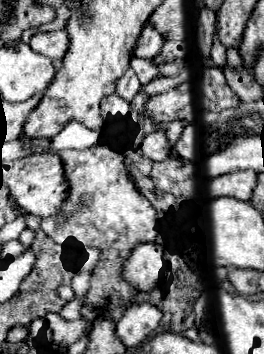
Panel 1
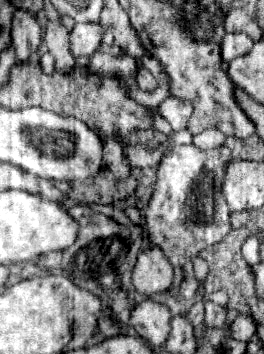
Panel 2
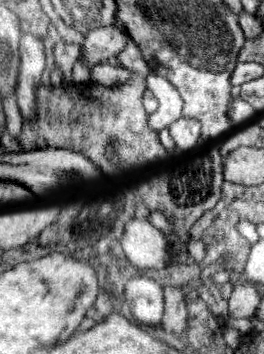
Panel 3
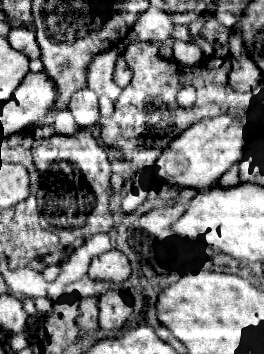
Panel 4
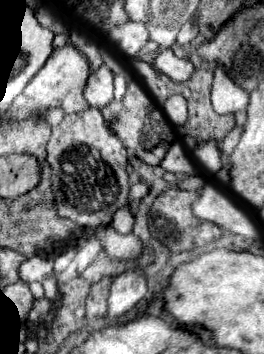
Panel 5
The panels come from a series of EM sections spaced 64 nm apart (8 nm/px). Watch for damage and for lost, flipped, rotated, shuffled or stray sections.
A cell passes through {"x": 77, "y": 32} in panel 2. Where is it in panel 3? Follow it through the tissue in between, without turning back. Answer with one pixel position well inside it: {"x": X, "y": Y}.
{"x": 104, "y": 44}

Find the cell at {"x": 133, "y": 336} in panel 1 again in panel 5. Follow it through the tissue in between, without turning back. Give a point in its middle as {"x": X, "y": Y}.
{"x": 128, "y": 289}

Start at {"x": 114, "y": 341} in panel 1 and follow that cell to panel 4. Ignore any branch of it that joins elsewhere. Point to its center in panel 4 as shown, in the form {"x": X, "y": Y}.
{"x": 87, "y": 321}

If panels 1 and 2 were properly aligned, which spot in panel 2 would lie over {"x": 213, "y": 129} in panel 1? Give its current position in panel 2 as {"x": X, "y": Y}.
{"x": 24, "y": 125}

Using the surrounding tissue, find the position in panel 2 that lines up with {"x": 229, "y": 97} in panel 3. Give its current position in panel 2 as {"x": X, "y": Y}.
{"x": 222, "y": 75}

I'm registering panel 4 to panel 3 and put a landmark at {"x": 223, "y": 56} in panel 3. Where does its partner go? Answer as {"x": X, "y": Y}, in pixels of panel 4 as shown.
{"x": 49, "y": 26}

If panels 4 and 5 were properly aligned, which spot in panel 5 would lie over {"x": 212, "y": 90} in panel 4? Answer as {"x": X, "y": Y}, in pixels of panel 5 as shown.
{"x": 198, "y": 103}

